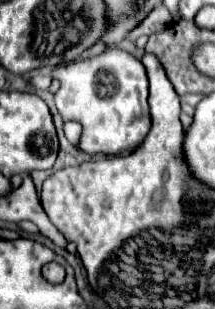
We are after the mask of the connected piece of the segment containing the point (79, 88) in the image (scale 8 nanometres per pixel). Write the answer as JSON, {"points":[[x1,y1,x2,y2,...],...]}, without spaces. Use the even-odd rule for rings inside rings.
{"points":[[107,50,89,60,73,61,53,72,61,86,55,94,55,106,63,120,75,120,83,126,79,148,89,154,119,154,133,152,147,136,151,128,149,104,147,104,147,74,145,66,123,50],[101,88,107,92,101,96]]}

